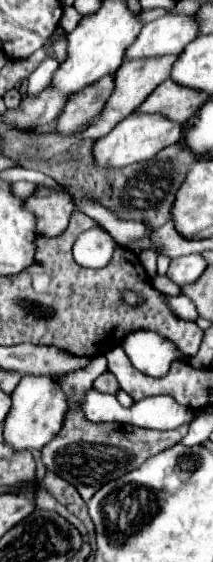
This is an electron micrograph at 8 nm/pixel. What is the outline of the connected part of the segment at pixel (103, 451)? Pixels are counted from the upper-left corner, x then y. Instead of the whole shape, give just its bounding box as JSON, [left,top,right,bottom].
[42,356,190,502]

